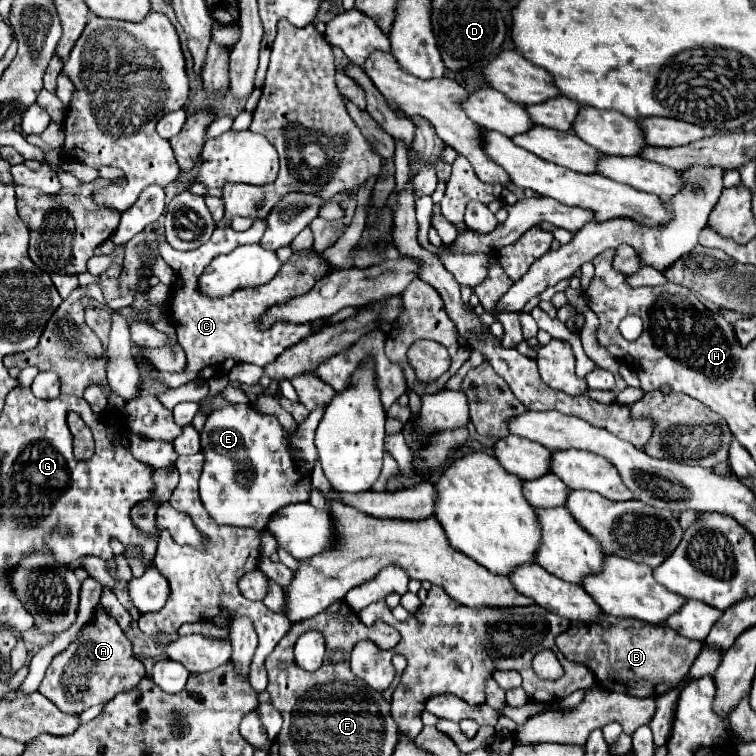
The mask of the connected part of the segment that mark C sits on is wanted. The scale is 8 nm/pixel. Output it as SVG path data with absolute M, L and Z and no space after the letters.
M264 219L254 221L254 225L242 233L236 233L230 227L226 227L226 229L216 227L208 243L204 243L196 251L186 251L186 253L174 251L166 243L164 237L158 237L158 243L160 243L158 251L176 273L176 283L172 289L172 323L176 327L178 341L184 347L184 353L188 359L186 369L182 373L158 373L156 375L168 387L174 389L174 387L180 387L194 379L210 379L210 377L216 377L222 373L228 375L236 363L254 363L254 365L264 367L264 365L272 363L286 347L298 343L308 333L320 329L320 325L324 323L324 321L314 321L314 323L306 323L306 325L276 323L270 331L256 329L256 321L258 321L260 313L264 313L274 303L288 301L294 295L308 293L314 287L314 283L322 275L326 275L326 269L330 265L322 257L316 257L316 255L308 255L298 263L286 263L282 267L282 271L278 271L278 275L274 275L274 279L268 285L238 289L238 291L234 291L234 295L222 297L222 299L208 299L208 297L200 295L198 277L202 275L204 267L218 253L228 253L230 247L258 243L264 233L264 227L266 227Z

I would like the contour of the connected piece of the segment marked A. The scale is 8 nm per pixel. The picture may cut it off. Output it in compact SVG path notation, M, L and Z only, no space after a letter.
M98 605L94 619L82 627L78 639L52 659L38 691L56 703L60 711L78 715L88 707L110 701L118 693L132 691L138 687L142 677L146 677L146 669L142 661L134 657L130 639L118 627L116 619Z

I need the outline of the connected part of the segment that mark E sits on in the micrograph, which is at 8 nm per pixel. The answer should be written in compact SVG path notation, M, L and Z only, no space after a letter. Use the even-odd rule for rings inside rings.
M230 405L220 411L212 411L208 415L208 421L200 435L202 453L206 457L204 471L200 477L200 499L206 507L206 511L210 513L210 517L220 525L264 529L266 523L270 521L270 515L274 515L278 509L282 509L290 503L308 501L308 493L312 489L310 471L318 457L318 451L314 447L314 433L322 419L322 413L324 413L324 409L316 407L308 415L308 419L298 425L296 435L292 439L288 439L274 415L264 415L264 413L256 411L252 405ZM294 451L302 453L304 463L294 461Z

